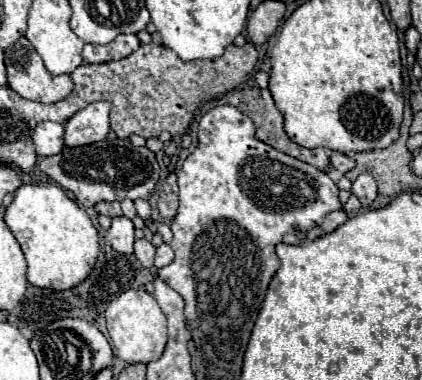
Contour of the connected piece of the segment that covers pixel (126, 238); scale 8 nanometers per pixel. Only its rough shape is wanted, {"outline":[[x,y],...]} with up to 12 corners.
{"outline":[[126,216],[112,218],[106,234],[120,254],[134,250],[134,224]]}

